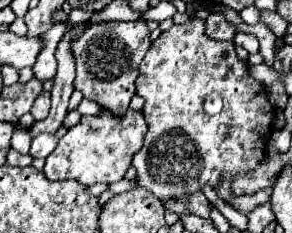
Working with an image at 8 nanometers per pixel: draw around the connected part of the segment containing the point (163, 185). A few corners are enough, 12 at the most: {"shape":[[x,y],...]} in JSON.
{"shape":[[190,18],[140,64],[132,166],[166,200],[236,194],[274,108],[234,42]]}

